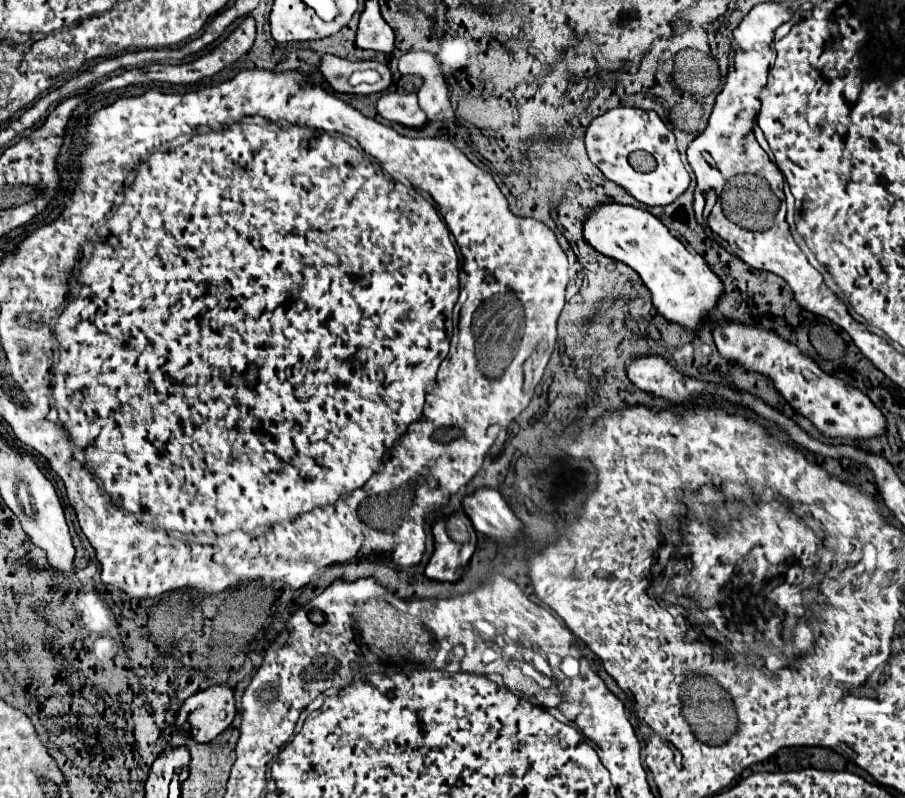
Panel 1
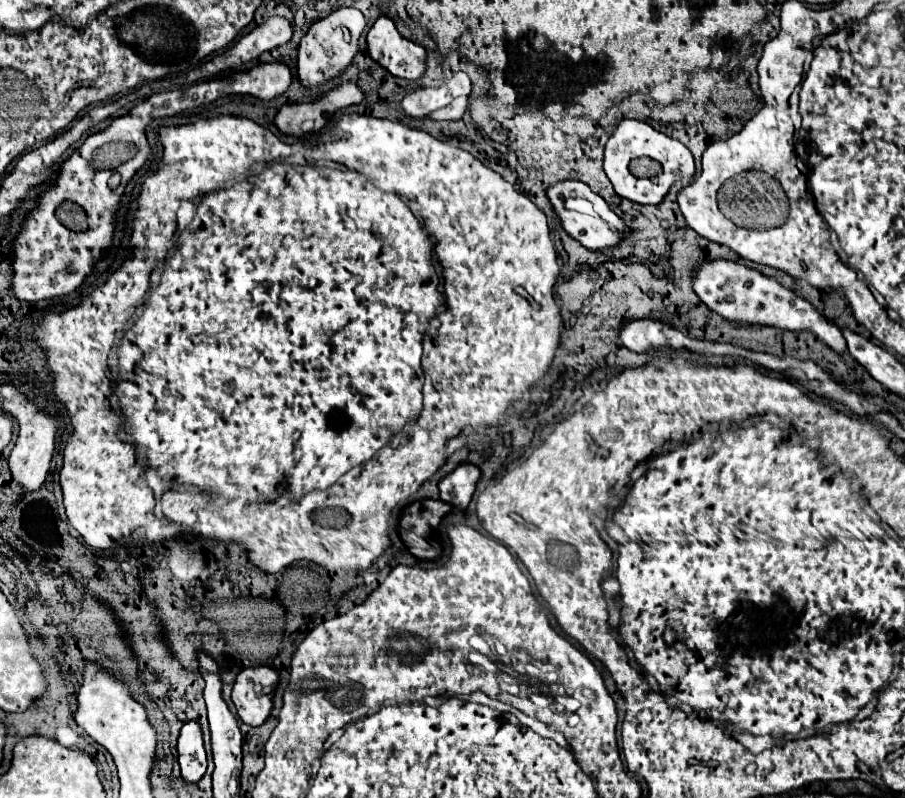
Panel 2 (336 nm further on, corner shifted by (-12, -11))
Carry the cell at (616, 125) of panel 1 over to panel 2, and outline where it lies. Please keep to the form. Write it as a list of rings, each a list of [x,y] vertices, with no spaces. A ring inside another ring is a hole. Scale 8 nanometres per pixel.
[[[621,120],[621,124],[617,126],[617,130],[613,132],[613,136],[609,138],[609,142],[605,146],[605,172],[607,172],[615,192],[621,198],[627,198],[637,204],[659,204],[675,180],[691,178],[695,174],[695,162],[693,162],[693,154],[689,152],[689,148],[683,146],[679,140],[657,132],[647,122]],[[641,156],[657,158],[657,162],[663,166],[663,172],[657,174],[655,178],[635,178],[629,172],[627,164],[633,158],[641,158]]]

